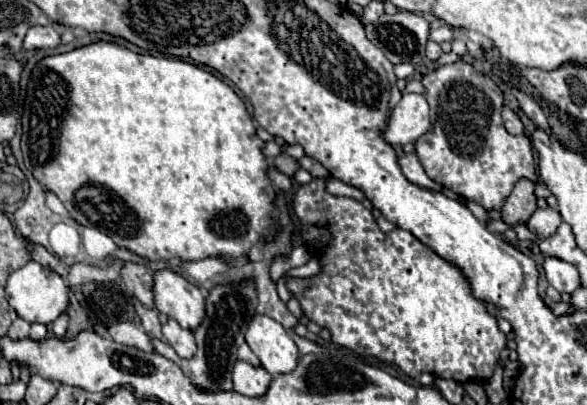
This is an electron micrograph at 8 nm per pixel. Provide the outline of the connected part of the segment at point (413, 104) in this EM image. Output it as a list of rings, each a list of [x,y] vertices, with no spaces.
[[[403,94],[401,102],[393,108],[387,130],[383,138],[391,146],[405,146],[415,142],[431,128],[429,120],[429,104],[423,94]]]

